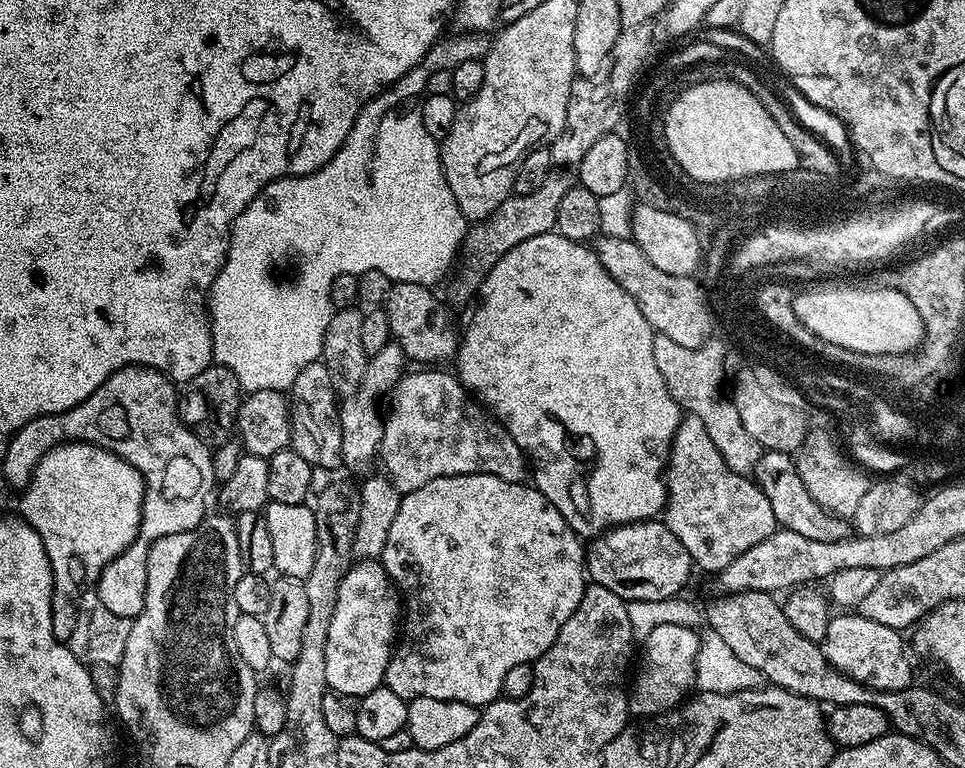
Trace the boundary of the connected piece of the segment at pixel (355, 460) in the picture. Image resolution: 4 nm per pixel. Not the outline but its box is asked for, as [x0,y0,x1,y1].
[339,342,406,472]

